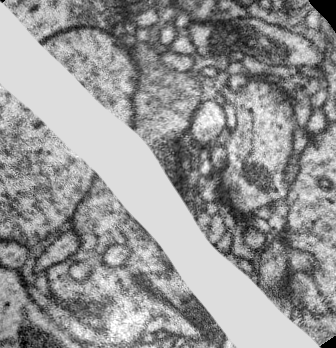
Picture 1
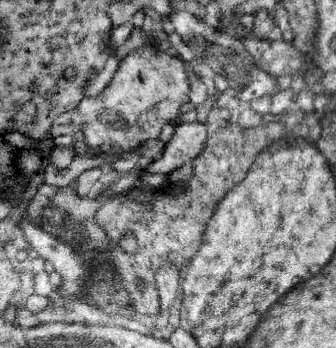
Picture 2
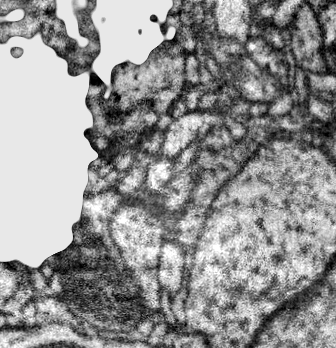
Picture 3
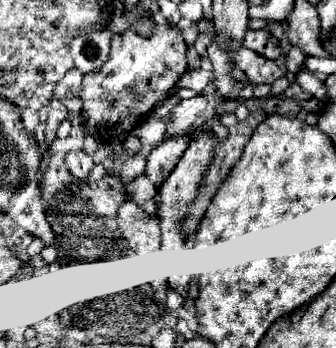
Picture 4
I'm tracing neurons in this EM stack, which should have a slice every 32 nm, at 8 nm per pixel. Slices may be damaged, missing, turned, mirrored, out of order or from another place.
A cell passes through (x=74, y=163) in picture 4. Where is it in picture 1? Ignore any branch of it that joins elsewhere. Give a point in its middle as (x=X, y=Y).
(x=217, y=229)

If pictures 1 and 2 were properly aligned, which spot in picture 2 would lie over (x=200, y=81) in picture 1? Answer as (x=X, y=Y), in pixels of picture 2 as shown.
(x=222, y=122)

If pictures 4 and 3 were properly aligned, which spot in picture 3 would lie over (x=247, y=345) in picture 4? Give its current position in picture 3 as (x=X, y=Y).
(x=241, y=339)

